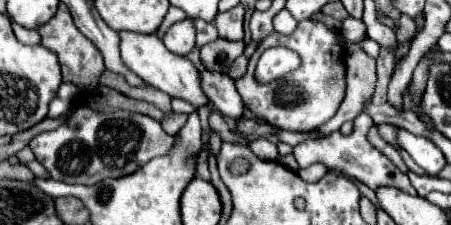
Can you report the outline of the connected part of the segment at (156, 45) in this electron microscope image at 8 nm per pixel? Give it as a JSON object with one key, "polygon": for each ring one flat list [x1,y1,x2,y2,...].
{"polygon":[[119,31,119,41,121,41,119,47,121,47,123,63,133,73,137,73,147,85,153,85,153,87,157,87,159,91,163,91,163,93,167,93,171,97,185,99,185,101,193,103,195,107,207,105,207,97,203,95,203,91,199,87,199,71,195,69,195,65,189,59,171,53,157,35]]}

